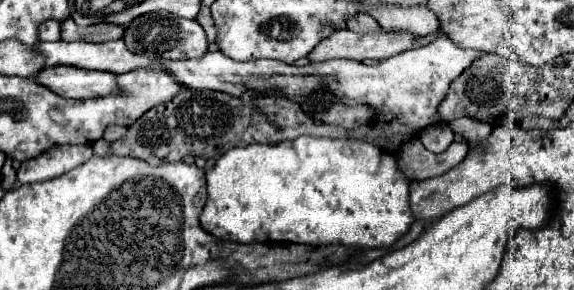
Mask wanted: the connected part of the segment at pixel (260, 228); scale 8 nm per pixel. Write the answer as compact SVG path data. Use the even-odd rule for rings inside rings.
M299 136L295 140L285 140L279 144L249 144L245 148L231 148L223 158L215 162L215 166L207 166L197 158L197 166L205 170L207 178L207 202L201 212L203 230L213 236L239 244L309 244L309 246L347 246L347 248L391 248L401 236L405 236L415 222L409 204L409 180L399 172L395 164L395 156L381 150L375 144L367 144L363 140L341 140L341 138L317 138L317 136Z

